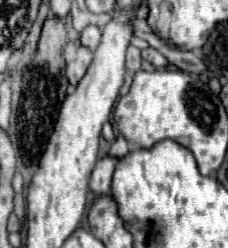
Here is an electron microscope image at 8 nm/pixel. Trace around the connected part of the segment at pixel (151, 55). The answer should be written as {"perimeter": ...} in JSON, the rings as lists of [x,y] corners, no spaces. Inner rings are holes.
{"perimeter":[[[148,47],[148,49],[142,51],[142,59],[148,61],[148,63],[152,63],[154,67],[168,67],[168,65],[170,65],[168,59],[166,59],[160,51],[156,51],[156,49],[152,49],[152,47]]]}

